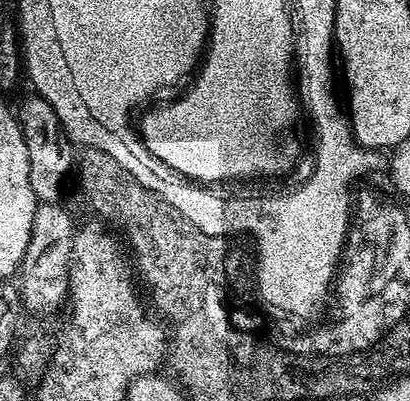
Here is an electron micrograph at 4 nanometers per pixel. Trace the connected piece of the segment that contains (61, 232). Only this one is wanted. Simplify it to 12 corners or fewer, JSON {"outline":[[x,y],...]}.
{"outline":[[60,202],[34,212],[18,271],[25,311],[69,297],[72,218]]}

